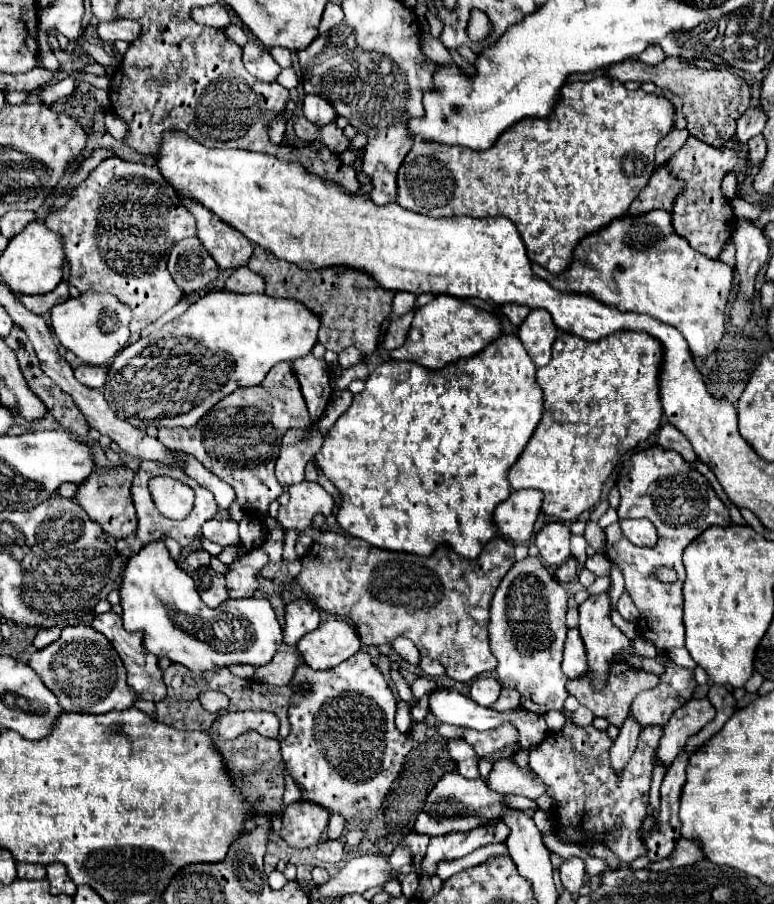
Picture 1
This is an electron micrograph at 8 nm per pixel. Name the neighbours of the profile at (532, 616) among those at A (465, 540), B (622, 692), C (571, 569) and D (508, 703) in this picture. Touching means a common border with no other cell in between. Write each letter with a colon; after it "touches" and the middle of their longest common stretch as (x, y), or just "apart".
A: apart
B: touches (565, 687)
C: touches (557, 579)
D: touches (516, 690)

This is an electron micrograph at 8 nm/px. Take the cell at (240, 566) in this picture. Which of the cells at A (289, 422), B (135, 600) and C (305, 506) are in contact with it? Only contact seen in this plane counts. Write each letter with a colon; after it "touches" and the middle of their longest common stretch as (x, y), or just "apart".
A: touches (264, 552)
B: touches (240, 598)
C: apart

